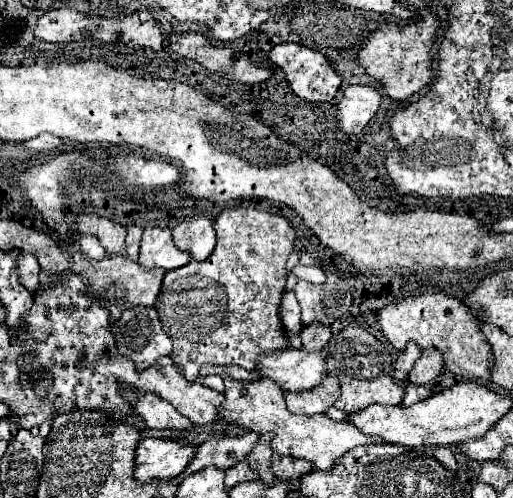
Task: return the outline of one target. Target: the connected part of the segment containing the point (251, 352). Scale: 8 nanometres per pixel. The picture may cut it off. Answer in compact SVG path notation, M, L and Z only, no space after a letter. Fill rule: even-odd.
M255 208L223 210L215 218L213 228L217 232L217 246L213 254L205 262L191 260L183 268L167 272L161 284L161 292L153 304L163 324L163 332L173 340L171 360L177 366L179 374L183 374L187 380L195 380L203 364L235 364L251 372L257 364L259 354L285 350L285 346L291 346L287 332L279 320L279 302L285 292L285 262L293 252L295 230L283 216L261 212Z

